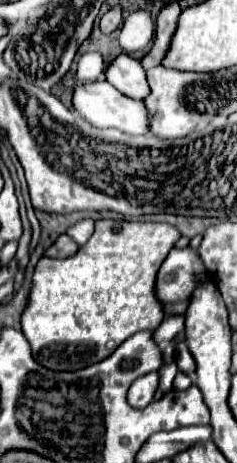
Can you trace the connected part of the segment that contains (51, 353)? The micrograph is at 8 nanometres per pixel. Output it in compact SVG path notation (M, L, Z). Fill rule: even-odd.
M98 220L92 238L74 256L64 260L42 256L34 268L28 304L20 318L22 334L32 346L34 360L56 372L82 370L84 366L108 358L132 334L142 330L156 330L164 320L162 304L156 302L152 292L156 270L178 238L178 230L170 224Z

